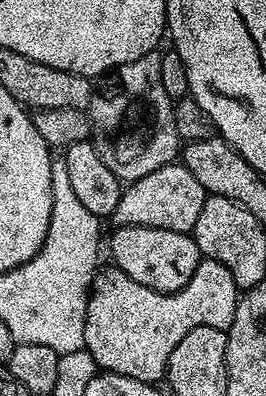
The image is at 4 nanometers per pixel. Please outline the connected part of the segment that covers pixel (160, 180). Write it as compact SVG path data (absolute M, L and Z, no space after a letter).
M182 162L167 163L161 169L126 184L121 193L121 201L117 201L117 209L109 219L115 227L156 227L191 233L195 230L201 205L205 205L208 194L209 192L201 185L201 181L197 181L197 177L193 177L193 173L189 173L189 169L183 166Z

